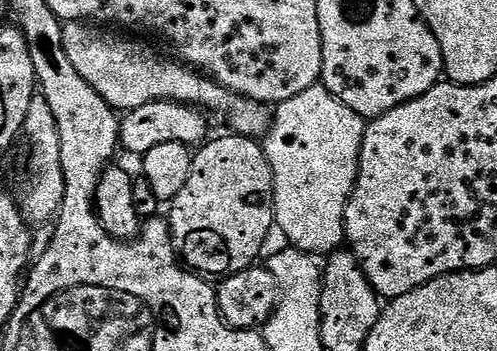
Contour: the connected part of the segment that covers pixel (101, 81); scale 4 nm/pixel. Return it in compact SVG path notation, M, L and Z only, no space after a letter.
M66 22L62 26L64 54L68 54L72 66L76 66L80 78L84 78L84 82L88 82L88 86L92 86L92 90L96 90L96 94L100 94L100 98L104 98L104 102L111 104L119 113L131 112L133 108L139 108L157 100L171 100L174 104L189 104L210 114L219 112L230 123L229 131L239 136L262 138L270 131L272 112L267 105L230 92L224 85L217 84L209 76L203 76L201 72L177 59L165 60L164 57L157 56L148 45L141 44L138 40L114 40L110 32L113 31L103 30L101 27L91 26L86 22Z

